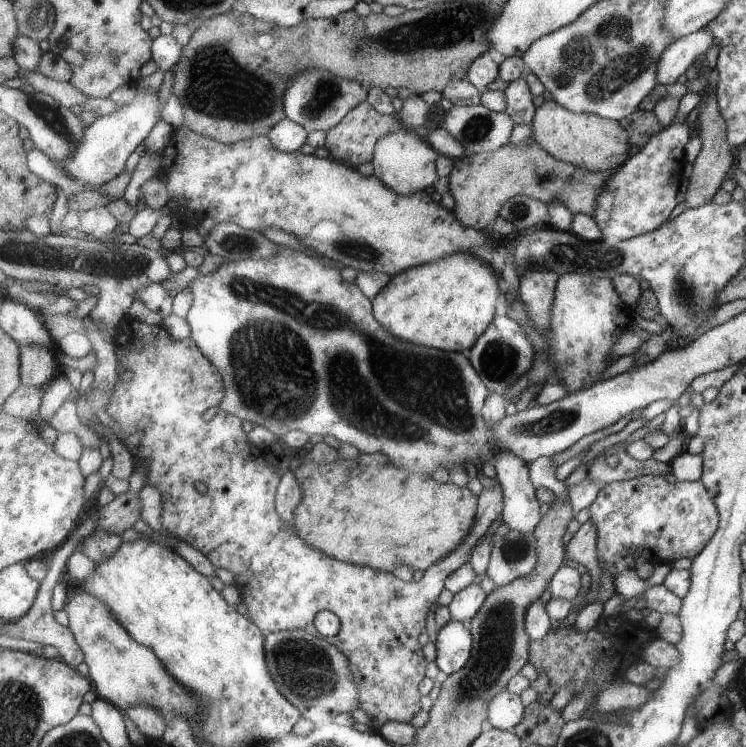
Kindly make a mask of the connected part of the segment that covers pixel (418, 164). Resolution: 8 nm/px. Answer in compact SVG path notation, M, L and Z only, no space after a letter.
M404 125L397 132L378 140L372 161L374 165L373 174L397 194L413 196L428 188L433 188L439 180L440 175L437 174L437 158L439 158L439 155L438 150L431 146L428 140Z

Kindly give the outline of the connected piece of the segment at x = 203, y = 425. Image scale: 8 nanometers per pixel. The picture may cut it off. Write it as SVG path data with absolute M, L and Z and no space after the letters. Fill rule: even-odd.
M129 315L119 322L119 328L114 334L114 342L120 356L120 377L108 413L115 424L113 429L116 435L133 459L141 457L150 462L150 470L145 474L148 476L148 485L161 491L163 528L202 550L219 568L225 568L235 575L241 603L265 636L275 631L305 628L317 634L317 614L321 610L333 612L339 618L340 628L329 640L352 662L351 668L359 683L361 708L370 712L376 723L382 725L389 721L411 723L422 709L423 696L419 684L425 680L427 660L419 642L419 634L427 628L429 608L437 603L441 592L445 590L448 576L469 562L479 540L502 516L502 487L483 489L469 537L453 553L427 568L418 583L415 580L405 582L395 573L329 558L323 552L313 550L297 534L294 524L287 523L278 514L274 492L281 477L270 464L267 451L260 451L248 441L241 429L242 418L219 408L226 397L223 375L203 354L198 343L193 338L184 341L175 338L164 326L150 325ZM126 368L134 372L134 377L127 382L121 377Z

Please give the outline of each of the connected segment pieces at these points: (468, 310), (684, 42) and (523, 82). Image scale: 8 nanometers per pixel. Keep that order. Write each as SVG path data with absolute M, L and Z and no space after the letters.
M449 255L394 276L372 301L375 318L397 338L431 349L468 353L495 320L497 296L501 293L501 274L491 265L467 255Z
M703 29L677 39L668 48L658 64L657 82L675 84L691 66L694 66L696 58L704 56L713 44L714 36Z
M525 76L508 83L505 94L508 102L505 112L509 113L516 124L531 125L537 109L532 88Z

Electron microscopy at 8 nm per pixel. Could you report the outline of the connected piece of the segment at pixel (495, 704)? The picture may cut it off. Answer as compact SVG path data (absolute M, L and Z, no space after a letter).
M505 690L491 701L487 726L504 731L513 731L525 718L525 715L526 706L519 695Z

